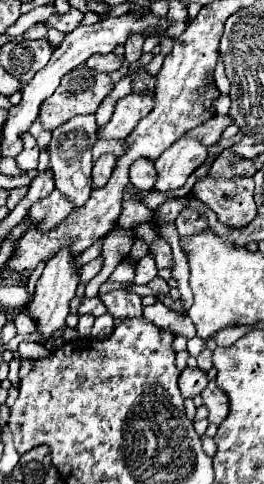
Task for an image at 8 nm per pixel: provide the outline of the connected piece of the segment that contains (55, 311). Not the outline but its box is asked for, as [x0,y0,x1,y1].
[28,244,80,340]

